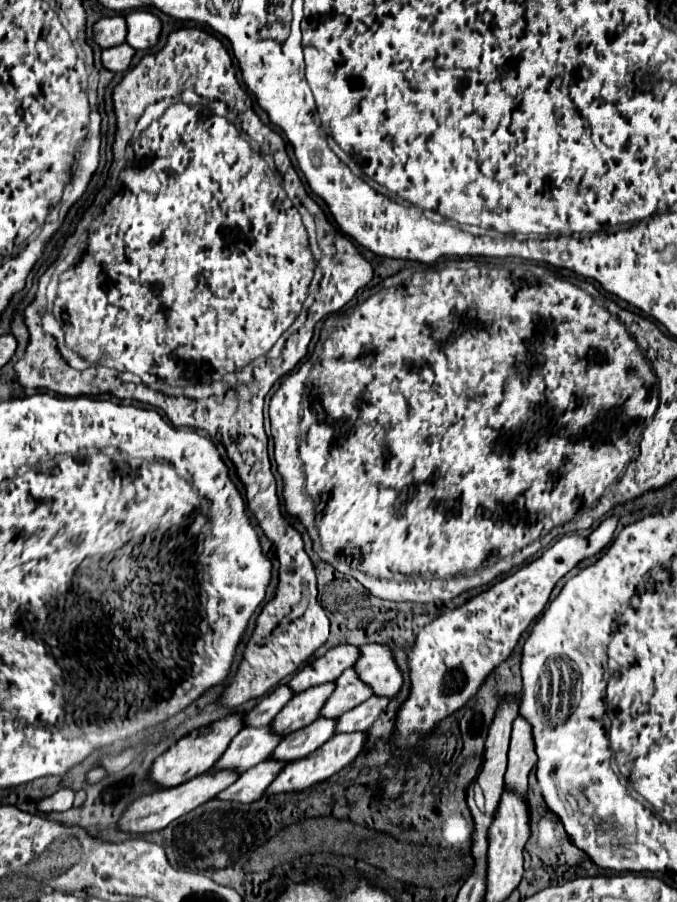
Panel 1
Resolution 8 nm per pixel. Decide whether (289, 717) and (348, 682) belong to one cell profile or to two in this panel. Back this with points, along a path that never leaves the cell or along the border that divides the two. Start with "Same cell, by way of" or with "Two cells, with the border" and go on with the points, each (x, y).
Two cells, with the border (321, 715), (320, 712), (322, 712), (324, 704), (326, 704), (328, 698), (330, 698), (330, 696), (333, 694), (333, 691), (335, 690), (335, 681)

